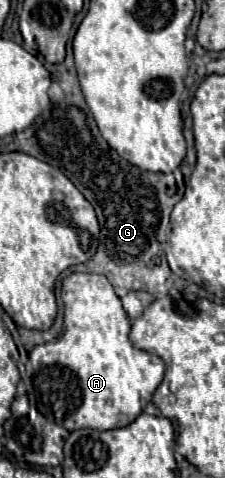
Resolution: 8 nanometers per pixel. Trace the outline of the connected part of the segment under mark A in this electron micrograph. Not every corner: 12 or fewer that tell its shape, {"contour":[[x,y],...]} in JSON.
{"contour":[[107,277],[63,279],[63,333],[27,397],[67,431],[129,425],[163,359],[129,341]]}

